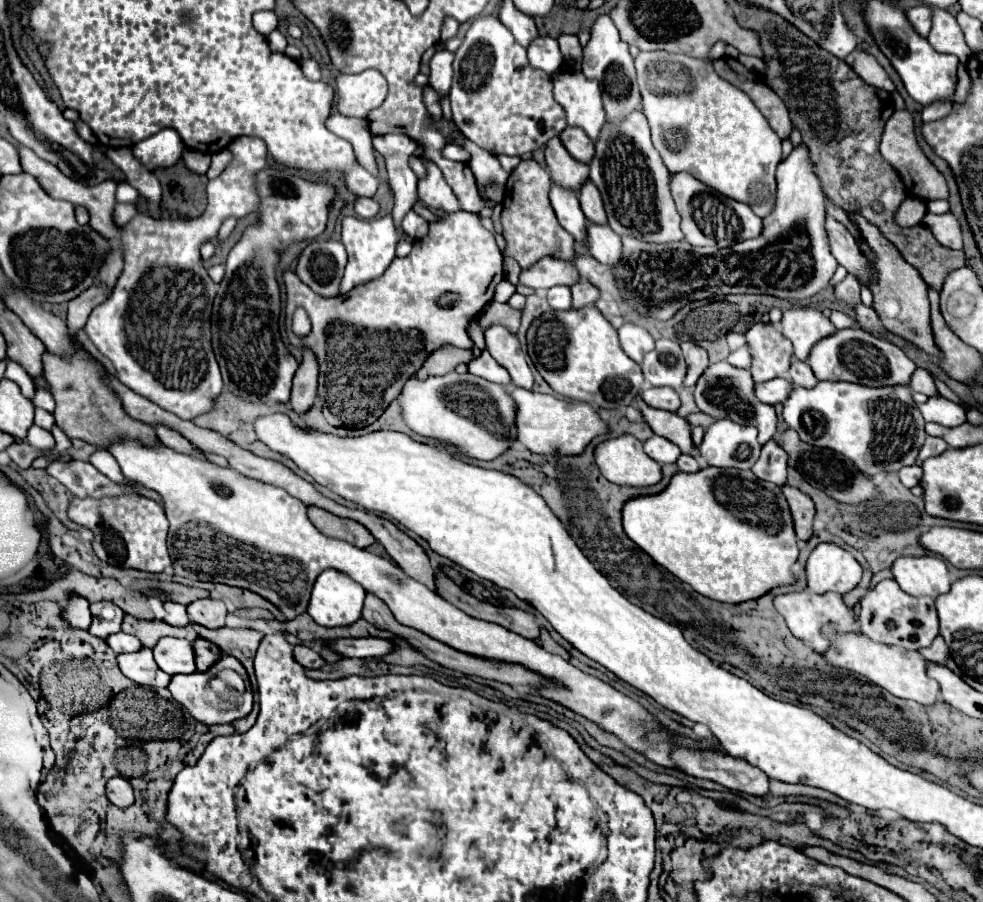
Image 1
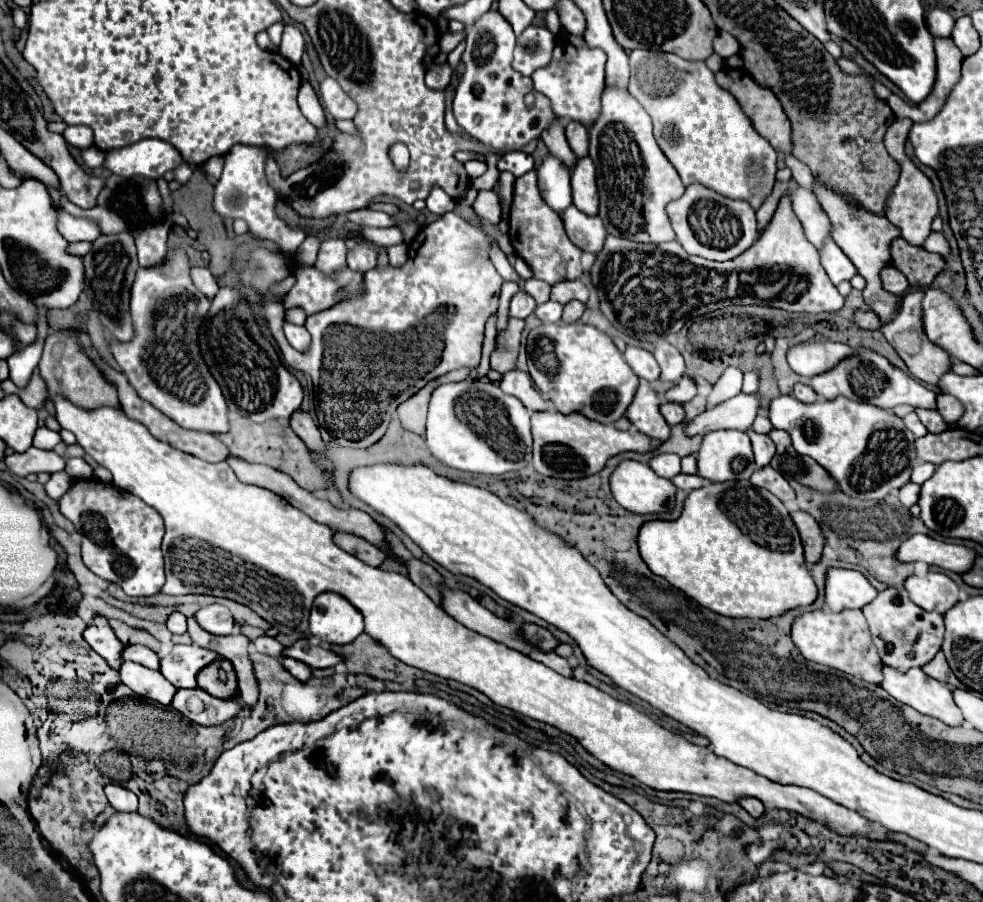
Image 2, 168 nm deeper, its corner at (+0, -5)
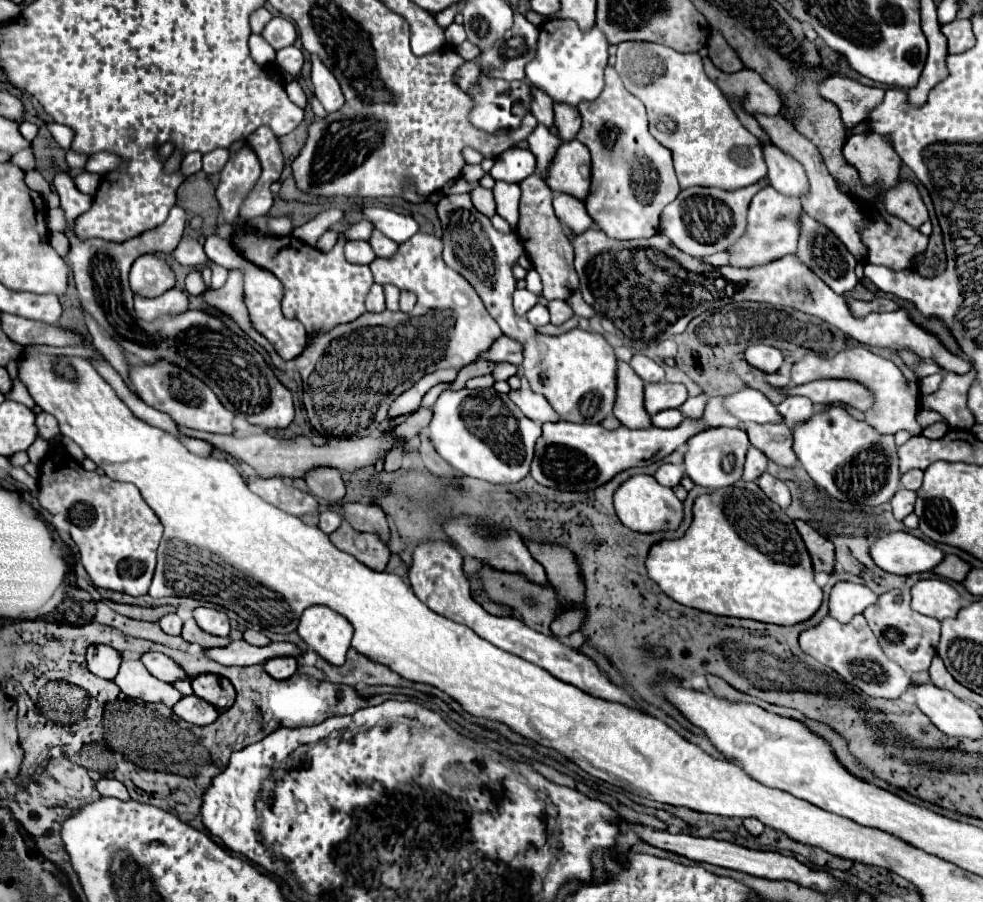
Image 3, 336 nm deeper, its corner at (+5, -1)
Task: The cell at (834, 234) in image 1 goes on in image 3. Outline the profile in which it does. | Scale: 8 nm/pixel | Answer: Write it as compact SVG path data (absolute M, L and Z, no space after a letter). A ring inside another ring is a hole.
M763 143L763 157L767 163L767 179L769 185L775 187L783 195L795 195L807 191L807 177L803 173L803 165L799 165L791 155L783 153L773 143Z

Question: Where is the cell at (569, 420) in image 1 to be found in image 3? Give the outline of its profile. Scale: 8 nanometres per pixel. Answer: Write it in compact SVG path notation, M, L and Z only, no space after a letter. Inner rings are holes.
M683 419L683 423L675 429L655 429L651 425L647 429L633 431L623 425L609 431L601 425L579 425L565 421L547 423L543 425L543 435L535 445L531 477L543 487L583 493L593 491L611 481L621 471L627 471L631 467L647 467L661 461L663 457L685 445L687 439L699 431L703 431L699 419Z

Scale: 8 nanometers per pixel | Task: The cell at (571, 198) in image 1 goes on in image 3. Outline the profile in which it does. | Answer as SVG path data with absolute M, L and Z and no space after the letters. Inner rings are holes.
M537 125L529 133L527 143L529 143L529 151L537 159L537 169L541 171L541 175L545 175L545 171L547 171L547 167L551 163L551 157L555 153L555 147L561 145L561 139L557 135L553 135L545 125Z

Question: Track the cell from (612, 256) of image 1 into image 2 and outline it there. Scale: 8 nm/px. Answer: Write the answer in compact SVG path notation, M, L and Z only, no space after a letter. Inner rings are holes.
M572 205L572 209L568 209L568 213L564 213L562 221L566 225L568 237L572 239L572 243L576 247L580 247L582 251L588 251L592 255L600 253L608 231L604 229L604 225L598 217L584 217L584 213L580 213Z

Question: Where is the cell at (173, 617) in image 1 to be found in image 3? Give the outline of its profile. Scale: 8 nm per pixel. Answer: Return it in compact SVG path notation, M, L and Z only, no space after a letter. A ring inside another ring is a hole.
M169 613L169 615L165 615L165 617L159 619L159 625L161 625L161 629L163 629L165 633L169 633L169 635L181 635L181 625L183 625L183 621L179 619L177 613Z

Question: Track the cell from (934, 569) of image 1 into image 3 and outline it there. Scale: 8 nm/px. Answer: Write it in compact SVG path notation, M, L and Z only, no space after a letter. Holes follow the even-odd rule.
M925 579L919 581L911 589L911 607L927 617L943 621L947 617L957 617L963 607L959 601L959 593L941 579Z

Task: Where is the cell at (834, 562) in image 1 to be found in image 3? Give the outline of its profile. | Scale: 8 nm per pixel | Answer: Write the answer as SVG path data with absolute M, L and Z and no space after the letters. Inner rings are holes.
M841 581L831 589L829 615L841 623L849 623L855 615L863 613L869 605L877 603L877 595L865 585Z

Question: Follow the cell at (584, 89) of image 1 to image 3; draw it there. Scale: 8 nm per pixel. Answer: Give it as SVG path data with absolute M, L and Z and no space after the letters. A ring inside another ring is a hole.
M551 17L547 19L541 27L539 27L539 41L537 41L537 55L535 59L525 67L527 79L531 81L531 85L543 89L553 101L563 101L567 105L579 105L579 101L593 101L599 97L599 93L603 91L603 71L607 67L607 39L603 35L603 31L599 31L597 27L591 27L589 31L581 31L579 25L575 25L575 21L571 19L561 19L561 17Z

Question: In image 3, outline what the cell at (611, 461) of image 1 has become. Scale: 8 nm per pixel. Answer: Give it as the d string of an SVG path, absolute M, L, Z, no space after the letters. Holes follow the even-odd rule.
M635 475L625 481L615 493L615 511L619 521L637 533L657 533L657 531L677 531L683 521L683 503L675 497L673 489L663 489L649 475Z

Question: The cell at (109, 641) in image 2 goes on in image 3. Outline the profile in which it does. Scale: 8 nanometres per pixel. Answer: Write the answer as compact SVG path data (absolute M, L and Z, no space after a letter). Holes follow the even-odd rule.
M91 645L87 649L87 669L93 675L111 681L111 679L115 679L119 665L121 665L119 651L113 651L107 645Z

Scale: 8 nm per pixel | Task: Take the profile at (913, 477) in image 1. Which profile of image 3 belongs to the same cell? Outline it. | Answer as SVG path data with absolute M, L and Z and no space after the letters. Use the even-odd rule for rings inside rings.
M901 487L901 489L895 493L895 497L891 499L895 519L903 521L903 519L905 519L909 513L913 513L915 499L917 499L917 495L915 495L913 491L909 491L909 489L903 489L903 487Z

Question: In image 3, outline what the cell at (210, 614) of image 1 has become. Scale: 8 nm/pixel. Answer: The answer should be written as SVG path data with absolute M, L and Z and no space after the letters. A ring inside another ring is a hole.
M197 607L193 611L193 617L203 631L217 635L217 637L229 637L229 617L225 615L225 611L209 609L209 607Z

